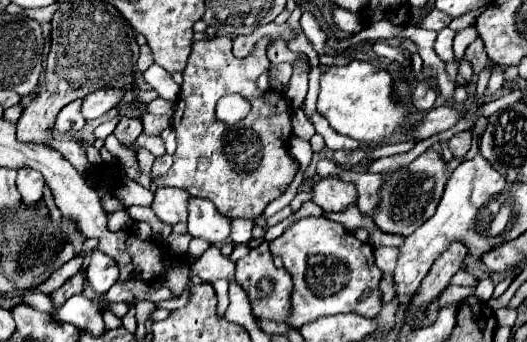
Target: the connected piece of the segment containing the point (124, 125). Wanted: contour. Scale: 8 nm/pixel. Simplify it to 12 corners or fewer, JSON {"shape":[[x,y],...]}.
{"shape":[[121,118],[113,134],[131,146],[143,130],[139,118]]}

